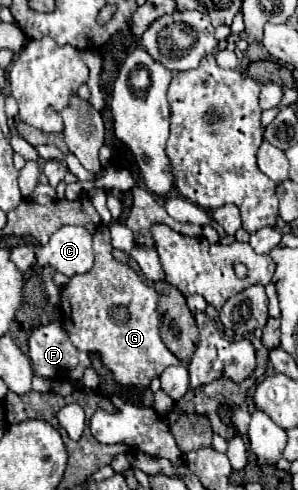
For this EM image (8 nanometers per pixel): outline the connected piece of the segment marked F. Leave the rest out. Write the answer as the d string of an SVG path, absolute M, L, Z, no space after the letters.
M60 322L34 328L28 346L34 372L46 378L68 378L76 382L90 366L90 356L74 348Z

